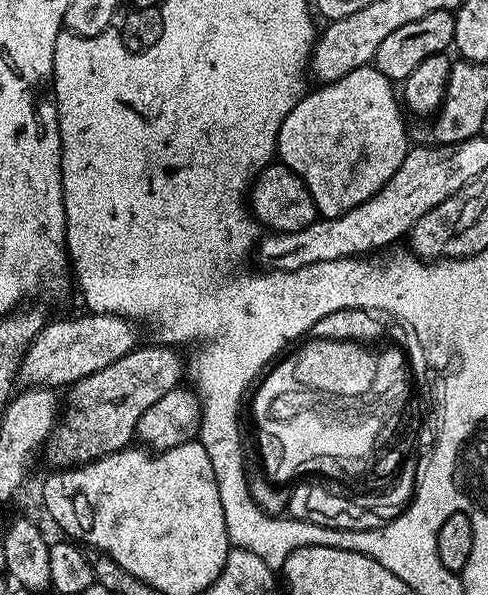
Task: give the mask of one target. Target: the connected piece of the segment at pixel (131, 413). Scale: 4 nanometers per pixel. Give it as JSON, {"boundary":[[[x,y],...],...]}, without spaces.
{"boundary":[[[141,345],[114,364],[72,383],[67,391],[68,403],[63,403],[63,413],[42,449],[52,468],[83,466],[85,462],[117,454],[133,445],[142,412],[162,400],[166,392],[177,389],[186,374],[186,362],[183,357],[180,359],[179,349],[151,345]]]}

